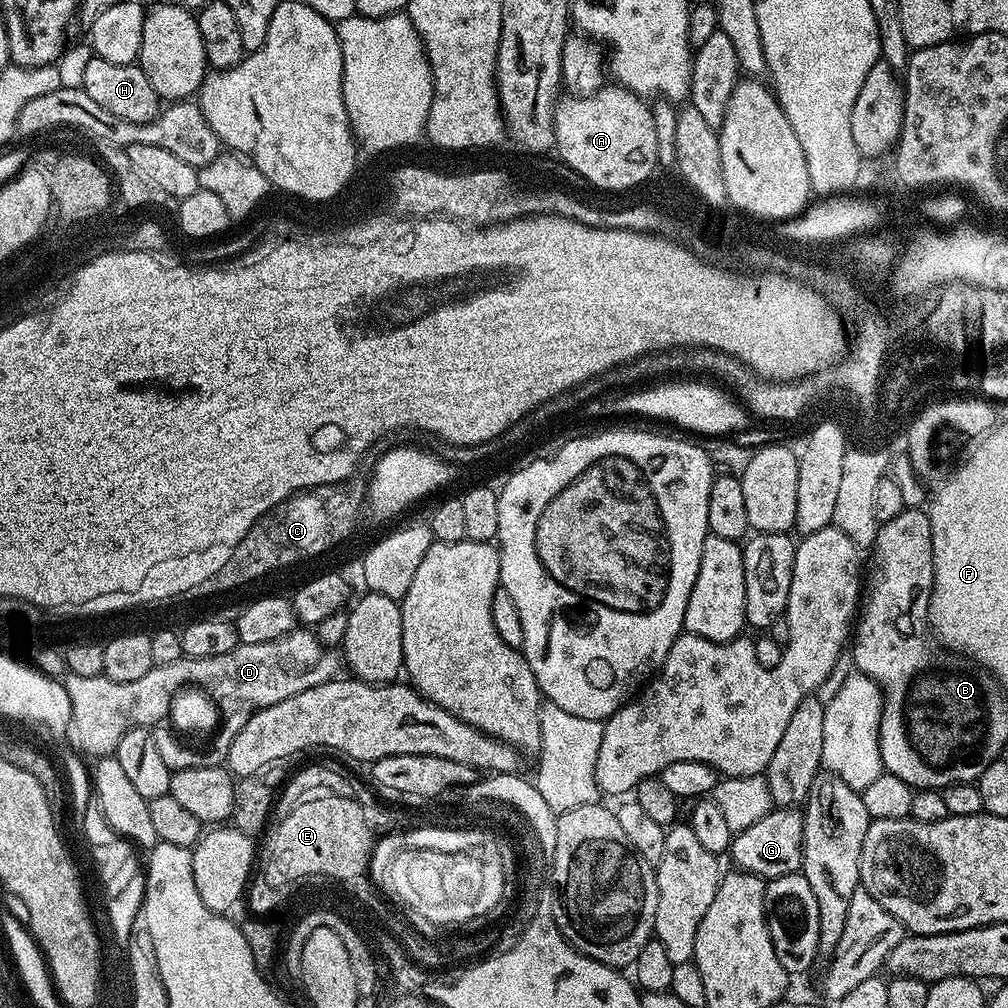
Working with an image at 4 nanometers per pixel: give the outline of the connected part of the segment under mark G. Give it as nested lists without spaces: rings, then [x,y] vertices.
[[[773,807],[766,818],[746,826],[746,830],[735,833],[732,838],[730,857],[737,869],[755,876],[764,877],[765,881],[785,876],[791,872],[800,872],[802,862],[802,830],[804,813],[796,808]]]

